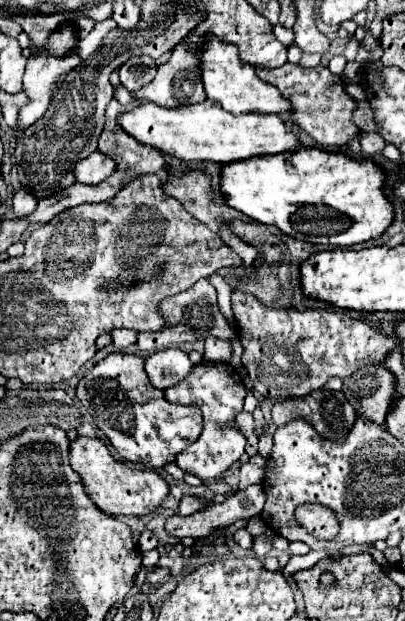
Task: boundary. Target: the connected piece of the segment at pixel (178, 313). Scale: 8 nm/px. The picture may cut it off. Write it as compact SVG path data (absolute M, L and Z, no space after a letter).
M208 278L198 280L198 284L190 286L188 290L166 298L162 304L162 314L166 316L168 328L164 332L140 332L138 340L136 340L136 348L140 350L148 350L148 352L156 352L156 350L164 350L170 346L176 346L180 342L194 342L194 340L202 340L202 336L218 336L222 340L230 340L234 350L238 352L236 366L240 364L240 354L242 354L242 344L238 340L238 336L234 334L232 328L228 328L226 320L222 318L218 304L216 304L216 288L210 284Z

